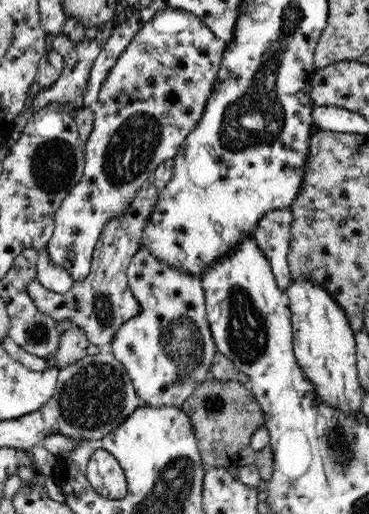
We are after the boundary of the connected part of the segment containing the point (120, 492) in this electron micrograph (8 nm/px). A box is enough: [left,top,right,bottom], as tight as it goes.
[88,450,127,498]

